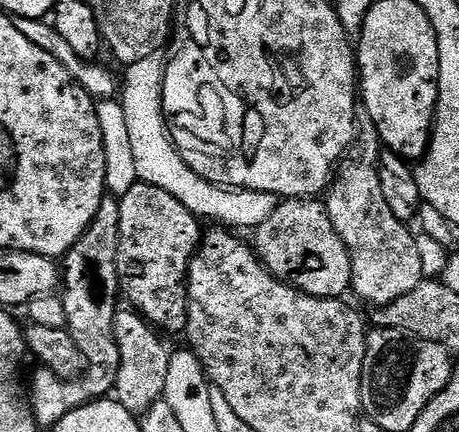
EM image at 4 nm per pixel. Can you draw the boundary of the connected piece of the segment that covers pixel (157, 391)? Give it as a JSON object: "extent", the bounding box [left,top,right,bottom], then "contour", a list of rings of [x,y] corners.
{"extent":[114,312,171,416],"contour":[[[119,312],[114,318],[114,339],[120,348],[120,372],[114,385],[116,401],[135,416],[141,415],[164,395],[171,351],[161,342],[159,331],[137,312]]]}

